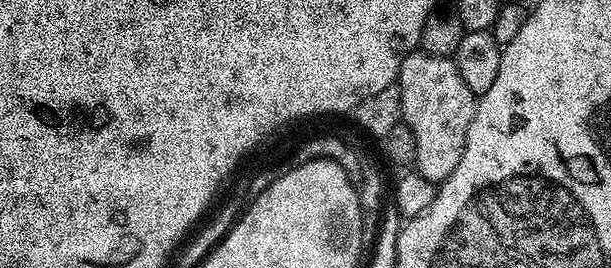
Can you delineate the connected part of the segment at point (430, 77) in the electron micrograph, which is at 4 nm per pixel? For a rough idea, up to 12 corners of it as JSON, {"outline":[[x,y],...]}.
{"outline":[[421,49],[396,84],[413,166],[460,165],[476,97],[453,58]]}

